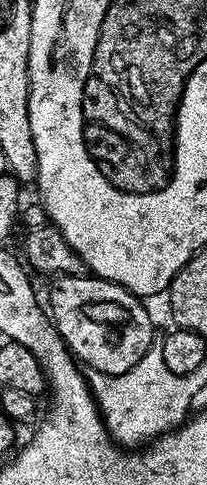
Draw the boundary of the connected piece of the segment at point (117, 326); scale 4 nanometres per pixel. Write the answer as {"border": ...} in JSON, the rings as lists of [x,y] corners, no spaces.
{"border":[[[86,275],[84,277],[58,277],[52,282],[53,285],[49,289],[49,305],[47,301],[47,312],[53,319],[53,325],[59,331],[59,335],[65,340],[65,347],[73,354],[74,358],[82,366],[88,367],[94,373],[106,373],[107,375],[123,375],[123,371],[131,371],[131,367],[135,367],[135,363],[139,363],[139,359],[143,359],[143,355],[151,348],[154,348],[155,337],[153,341],[153,321],[149,318],[149,313],[145,310],[146,302],[135,294],[129,293],[121,285],[117,285],[114,281],[104,281],[101,277]]]}

